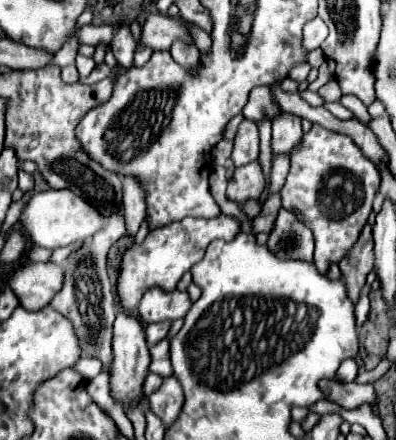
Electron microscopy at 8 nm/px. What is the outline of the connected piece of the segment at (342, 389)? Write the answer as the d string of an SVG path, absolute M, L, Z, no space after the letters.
M321 380L319 386L329 392L329 400L331 402L337 402L337 404L341 404L347 410L355 410L361 404L369 404L371 412L375 416L379 416L373 384L357 384L357 382L337 384L337 380Z

